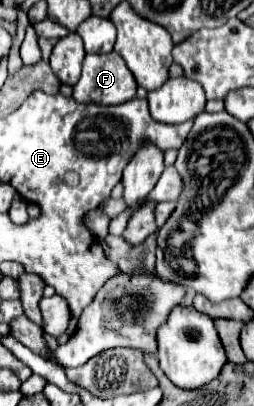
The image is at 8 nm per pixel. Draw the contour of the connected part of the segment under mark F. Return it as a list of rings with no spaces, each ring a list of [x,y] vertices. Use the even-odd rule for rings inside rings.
[[[117,52],[101,56],[87,54],[83,62],[83,74],[73,86],[73,98],[83,104],[95,102],[111,106],[131,100],[135,90],[137,82]]]

